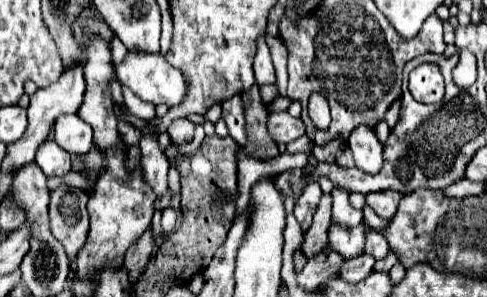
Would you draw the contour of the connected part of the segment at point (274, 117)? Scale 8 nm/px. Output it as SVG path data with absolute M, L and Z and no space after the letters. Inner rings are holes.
M287 111L283 113L269 113L269 123L267 123L269 135L277 145L291 143L305 135L305 125L301 119L291 117Z

